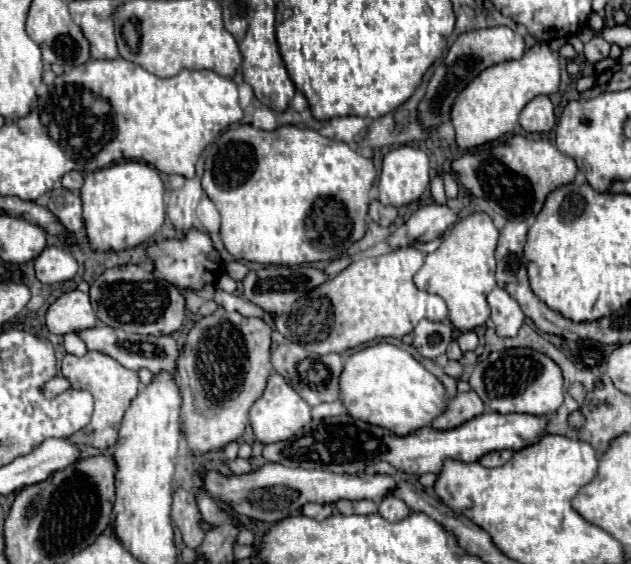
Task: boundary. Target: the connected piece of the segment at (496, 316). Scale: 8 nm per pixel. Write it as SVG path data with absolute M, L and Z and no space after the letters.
M494 288L488 294L488 304L492 310L490 320L496 326L496 334L500 338L516 336L520 326L524 324L524 314L522 314L518 302L508 292L504 292L502 288Z

